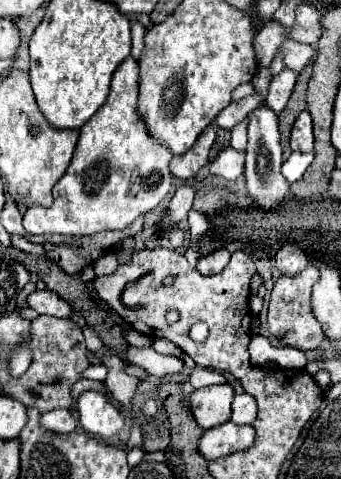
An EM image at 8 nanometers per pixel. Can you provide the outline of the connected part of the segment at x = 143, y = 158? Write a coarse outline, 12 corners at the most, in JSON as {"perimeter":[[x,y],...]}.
{"perimeter":[[138,62],[80,128],[32,236],[124,230],[170,190],[138,114]]}

